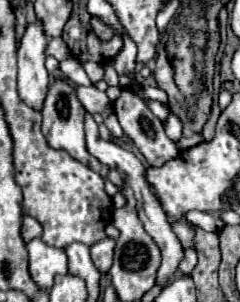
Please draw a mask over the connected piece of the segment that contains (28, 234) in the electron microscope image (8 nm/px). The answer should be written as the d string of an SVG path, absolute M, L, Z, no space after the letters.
M26 214L24 222L22 222L22 238L24 238L24 242L30 242L36 236L42 236L42 226L40 226L40 222L36 222L36 218Z

